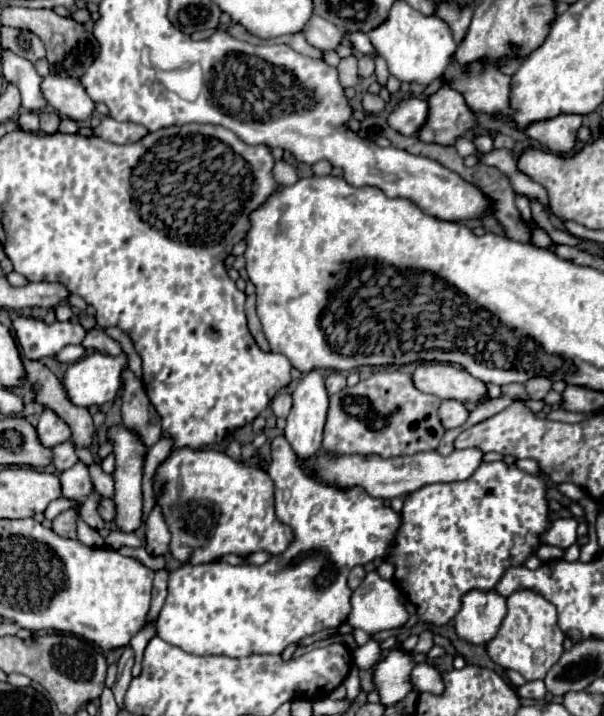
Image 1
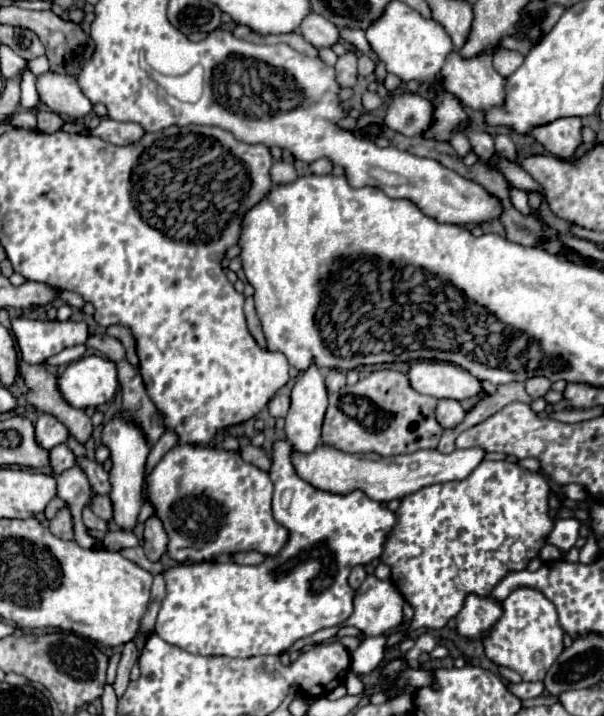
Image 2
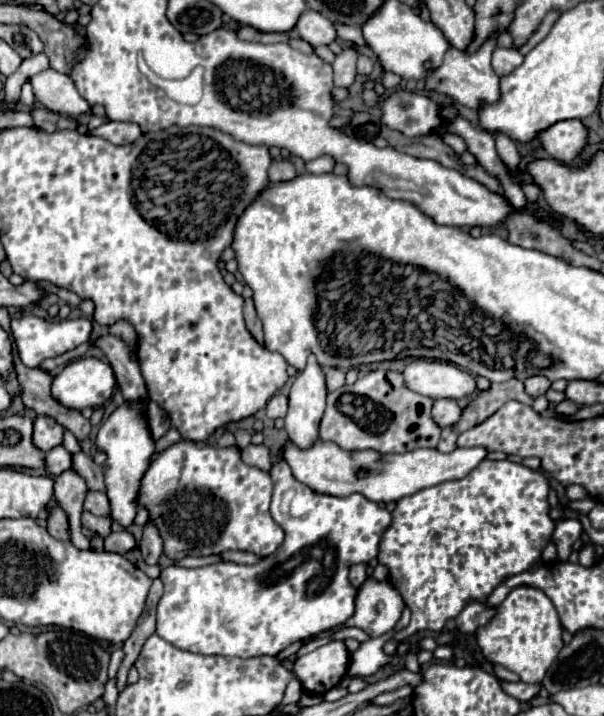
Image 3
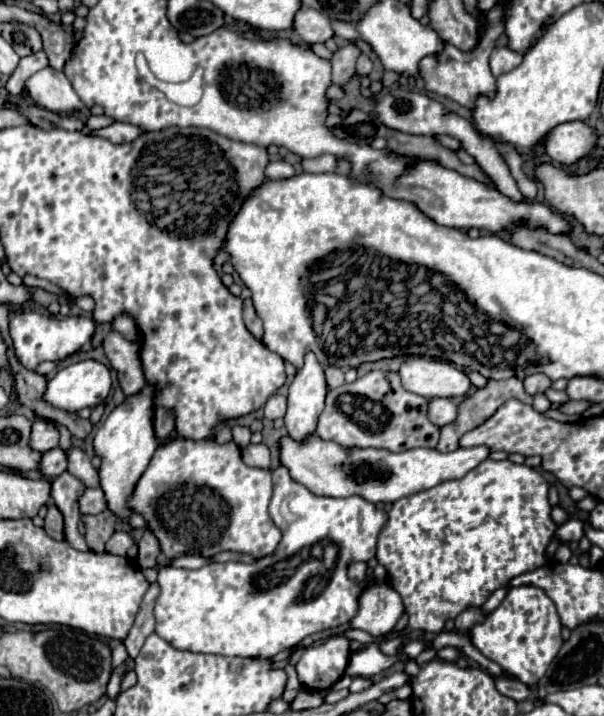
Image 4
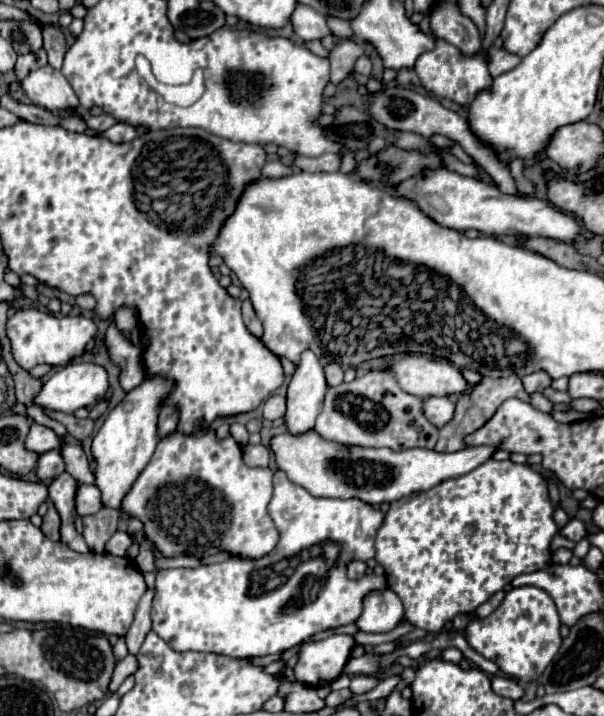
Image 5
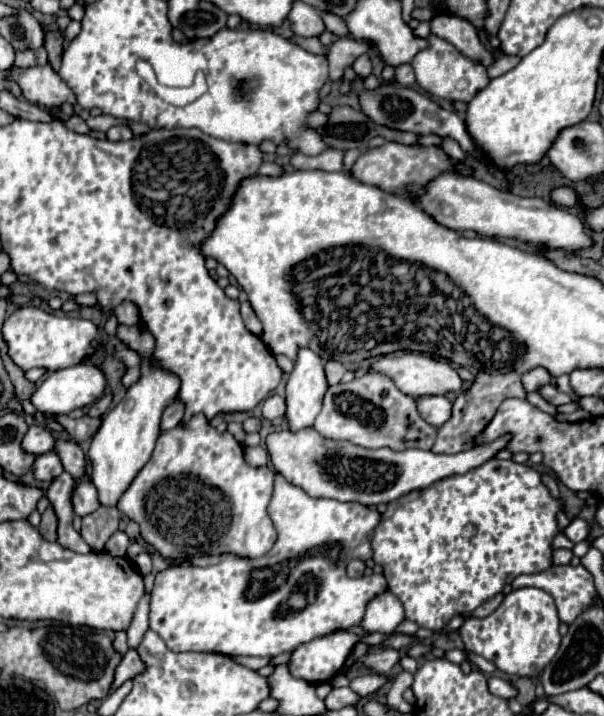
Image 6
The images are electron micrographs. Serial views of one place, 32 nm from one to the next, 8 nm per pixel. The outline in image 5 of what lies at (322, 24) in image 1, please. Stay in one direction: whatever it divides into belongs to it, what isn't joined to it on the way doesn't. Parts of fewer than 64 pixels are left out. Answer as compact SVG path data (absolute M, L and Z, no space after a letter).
M304 4L296 6L296 12L292 14L292 26L294 26L294 32L298 34L298 38L302 38L304 42L322 40L328 34L332 34L328 28L326 16Z

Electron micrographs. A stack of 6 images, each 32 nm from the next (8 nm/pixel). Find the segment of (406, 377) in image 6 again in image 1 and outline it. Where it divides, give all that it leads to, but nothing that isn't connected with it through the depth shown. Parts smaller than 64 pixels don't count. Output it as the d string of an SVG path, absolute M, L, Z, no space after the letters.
M422 362L412 374L416 388L440 396L442 400L454 398L460 402L480 404L488 400L488 388L482 380L468 374L464 368L438 362Z

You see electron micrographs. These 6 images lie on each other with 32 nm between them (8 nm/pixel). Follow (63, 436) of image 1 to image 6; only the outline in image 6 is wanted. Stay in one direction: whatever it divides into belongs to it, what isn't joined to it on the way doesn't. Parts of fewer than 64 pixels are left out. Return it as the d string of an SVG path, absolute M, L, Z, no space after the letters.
M34 424L34 426L30 426L30 430L28 430L26 438L24 438L24 450L40 456L44 452L54 450L56 448L56 442L58 440L56 440L56 436L50 430Z

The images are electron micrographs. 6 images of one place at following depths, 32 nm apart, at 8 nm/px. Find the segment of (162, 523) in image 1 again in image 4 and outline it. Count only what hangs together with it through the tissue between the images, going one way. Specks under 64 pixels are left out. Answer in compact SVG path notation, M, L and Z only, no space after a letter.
M150 528L144 530L144 536L138 544L138 562L140 566L156 566L156 558L160 554L160 544L158 538Z

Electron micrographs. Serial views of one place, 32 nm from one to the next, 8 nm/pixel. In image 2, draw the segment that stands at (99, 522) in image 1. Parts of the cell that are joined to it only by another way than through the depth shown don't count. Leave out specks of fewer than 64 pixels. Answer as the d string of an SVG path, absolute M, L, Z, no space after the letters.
M84 506L84 510L82 510L82 520L84 520L84 524L86 524L90 530L98 530L98 532L104 532L104 530L106 530L106 522L100 520L100 518L90 510L90 506Z

